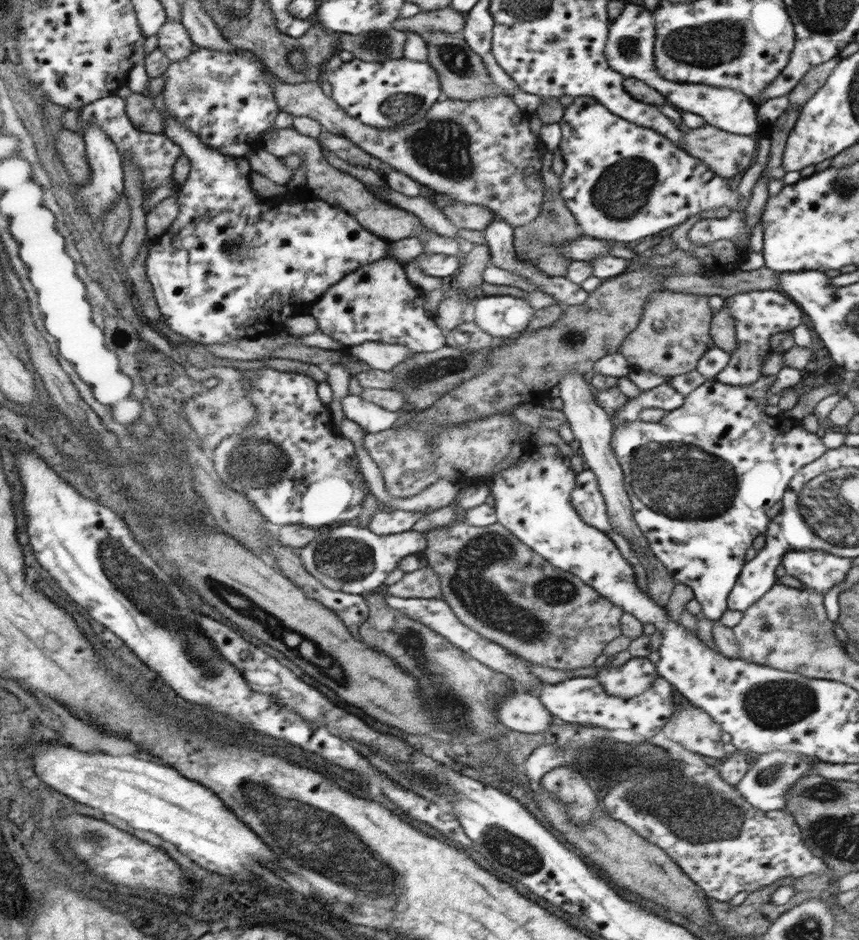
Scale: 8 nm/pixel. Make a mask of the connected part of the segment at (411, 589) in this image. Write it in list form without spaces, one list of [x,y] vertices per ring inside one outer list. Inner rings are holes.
[[[429,565],[414,572],[405,573],[400,581],[388,585],[386,592],[398,598],[425,599],[436,598],[442,594],[438,576]]]

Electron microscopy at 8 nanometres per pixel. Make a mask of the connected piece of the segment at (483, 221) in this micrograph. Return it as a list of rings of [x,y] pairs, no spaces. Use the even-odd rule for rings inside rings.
[[[444,197],[439,198],[438,208],[456,226],[466,230],[484,232],[496,215],[489,208],[478,204],[464,204]]]

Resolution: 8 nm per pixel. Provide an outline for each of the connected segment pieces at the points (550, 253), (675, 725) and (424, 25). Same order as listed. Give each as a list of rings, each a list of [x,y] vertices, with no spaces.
[[[546,151],[543,154],[542,176],[545,184],[545,194],[543,195],[543,206],[540,215],[538,215],[530,224],[524,224],[522,227],[514,229],[513,245],[517,257],[525,263],[534,263],[541,271],[548,276],[564,277],[567,266],[572,262],[571,258],[561,256],[562,246],[566,242],[582,239],[582,227],[576,222],[575,216],[568,211],[566,203],[560,197],[560,177],[552,171],[552,161],[554,159],[553,151]]]
[[[695,705],[676,707],[674,717],[662,731],[666,738],[678,742],[690,752],[712,758],[722,758],[726,754],[722,743],[723,730],[708,713]]]
[[[448,6],[430,12],[420,11],[410,18],[397,18],[392,27],[399,31],[412,31],[422,36],[428,31],[460,32],[465,25],[465,14]]]

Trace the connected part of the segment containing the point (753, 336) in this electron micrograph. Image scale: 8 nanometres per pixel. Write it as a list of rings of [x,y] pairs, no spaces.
[[[758,290],[734,293],[724,299],[730,311],[730,317],[735,321],[737,347],[731,352],[733,359],[714,377],[724,384],[746,386],[756,382],[761,377],[763,358],[771,353],[771,338],[780,332],[791,332],[802,323],[801,309],[795,302],[780,290]]]

